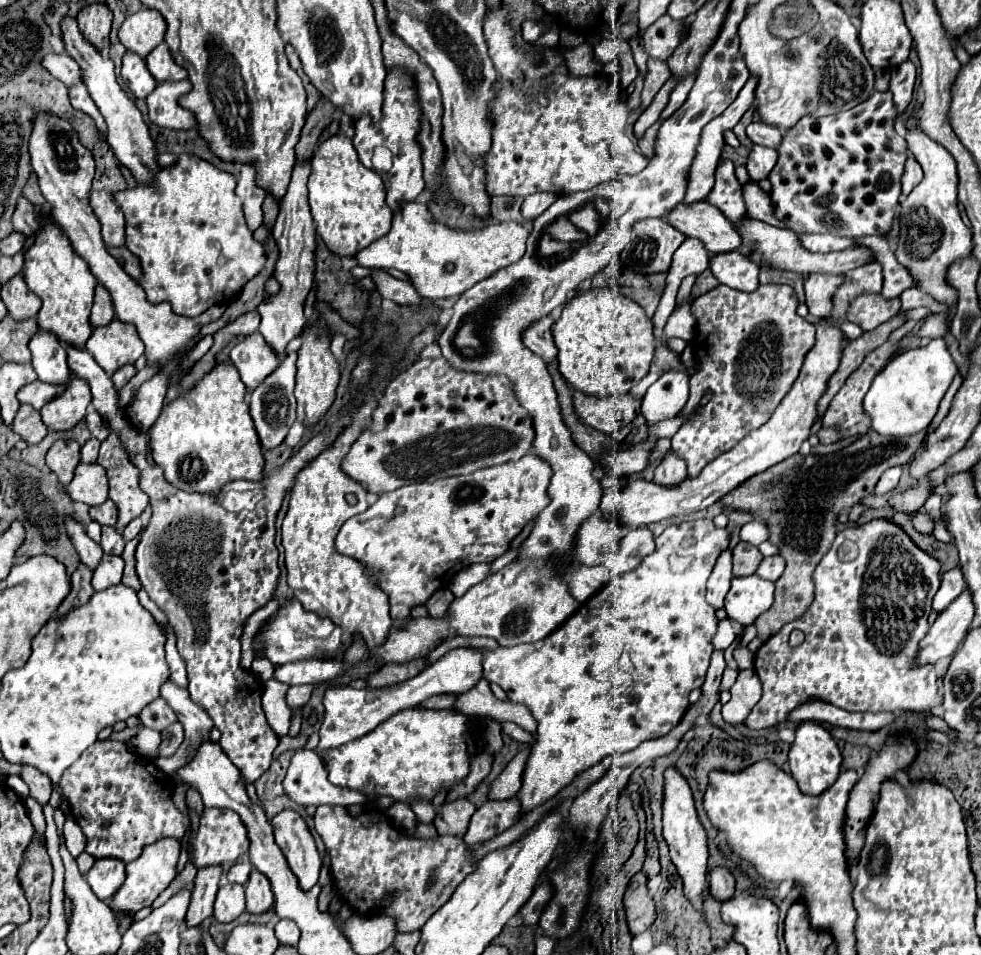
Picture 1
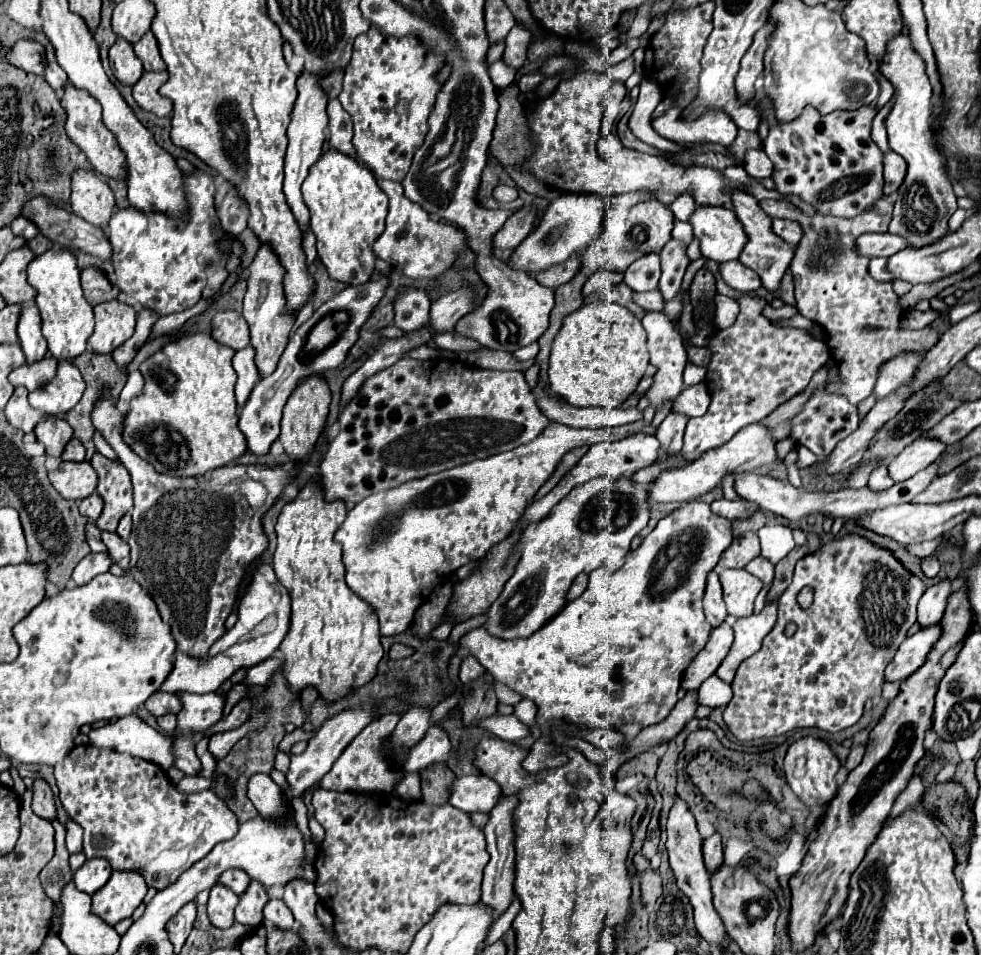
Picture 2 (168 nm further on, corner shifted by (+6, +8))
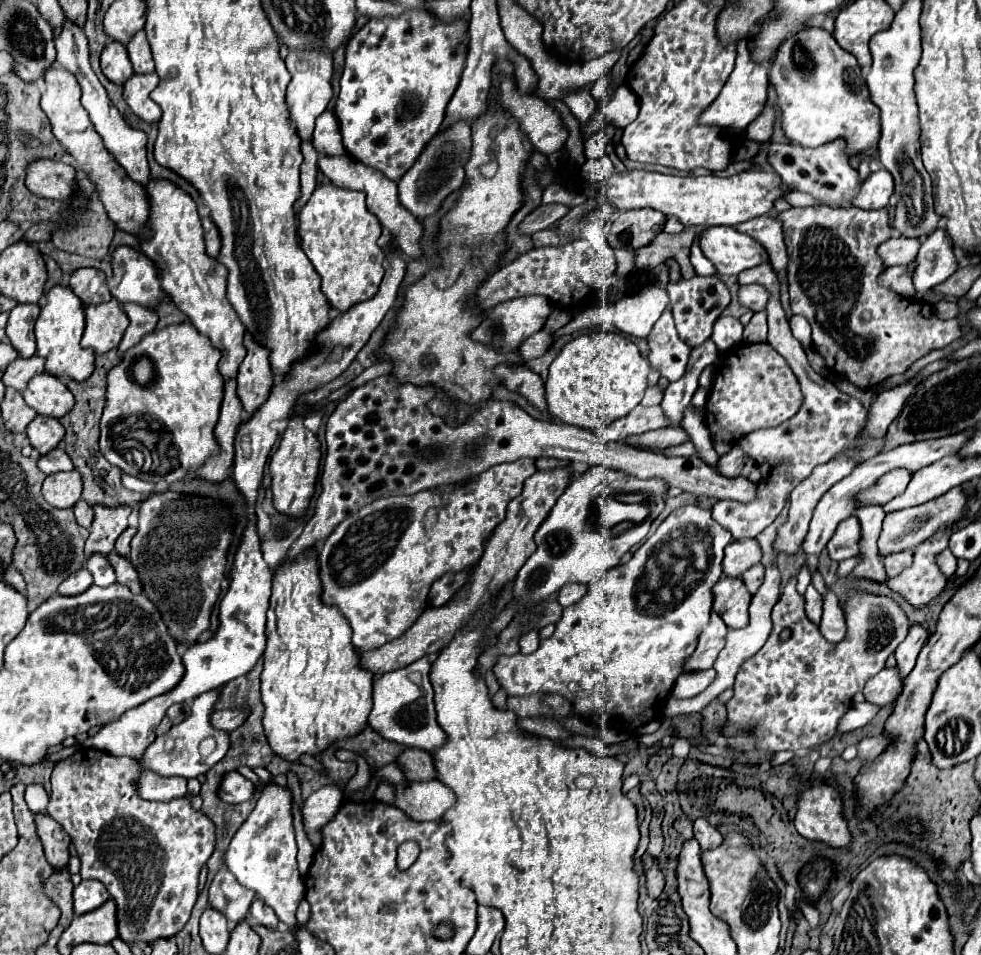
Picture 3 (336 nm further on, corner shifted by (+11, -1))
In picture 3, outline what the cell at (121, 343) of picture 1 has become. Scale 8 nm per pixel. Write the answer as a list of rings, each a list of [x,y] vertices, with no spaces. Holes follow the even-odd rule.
[[[117,299],[99,305],[87,305],[81,345],[95,349],[95,353],[107,353],[119,345],[127,325],[129,319]]]

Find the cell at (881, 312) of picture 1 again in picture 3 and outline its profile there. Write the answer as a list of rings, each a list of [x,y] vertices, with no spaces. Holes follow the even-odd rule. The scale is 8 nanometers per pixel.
[[[793,207],[777,215],[783,223],[785,245],[789,255],[789,295],[793,313],[803,315],[811,323],[811,341],[817,353],[825,357],[827,367],[849,379],[861,389],[877,387],[887,377],[905,373],[915,361],[935,349],[963,339],[963,331],[957,319],[943,321],[935,315],[933,305],[919,299],[899,297],[893,289],[881,287],[879,275],[885,271],[877,247],[891,239],[891,223],[885,209],[863,211],[857,207],[833,209],[833,207]]]

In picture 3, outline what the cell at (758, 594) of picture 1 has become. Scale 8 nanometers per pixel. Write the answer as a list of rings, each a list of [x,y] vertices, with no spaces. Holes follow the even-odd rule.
[[[723,575],[713,587],[713,595],[715,595],[713,611],[725,621],[729,629],[747,627],[749,623],[747,609],[751,603],[751,593],[747,591],[741,579],[731,579]]]

